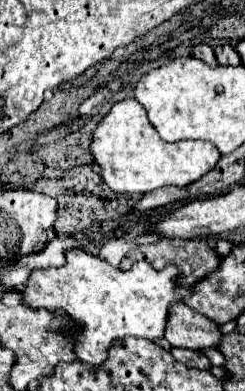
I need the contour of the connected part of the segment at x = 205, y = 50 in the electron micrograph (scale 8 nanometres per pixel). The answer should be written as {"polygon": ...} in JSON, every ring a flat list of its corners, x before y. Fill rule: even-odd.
{"polygon":[[206,43,196,45,196,47,192,49,192,55,194,55,194,57,198,57,200,61,204,61,204,63,212,65,212,67,216,67,216,65,218,65,218,63,216,63,216,59,214,59,214,51,212,51,212,47,210,47,210,45,206,45]]}

